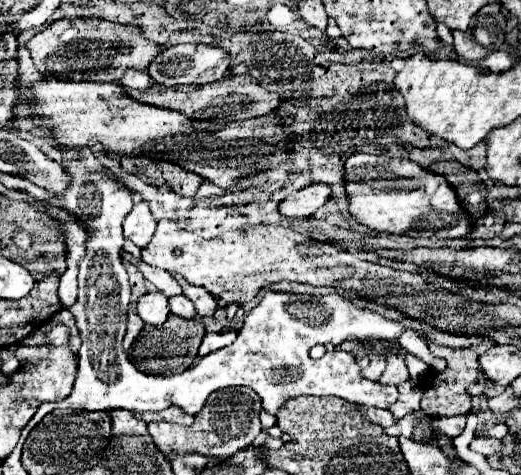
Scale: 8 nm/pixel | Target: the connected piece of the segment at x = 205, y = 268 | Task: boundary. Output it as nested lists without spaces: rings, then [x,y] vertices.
[[[160,220],[150,244],[142,248],[142,260],[168,272],[182,274],[190,284],[204,286],[214,298],[220,298],[226,304],[244,304],[252,300],[260,288],[278,280],[306,282],[312,286],[342,286],[344,290],[356,290],[360,296],[376,298],[380,302],[384,302],[388,292],[424,292],[424,288],[430,288],[416,270],[362,260],[356,252],[306,238],[304,234],[276,224],[250,226],[206,240],[178,228],[172,220]]]

